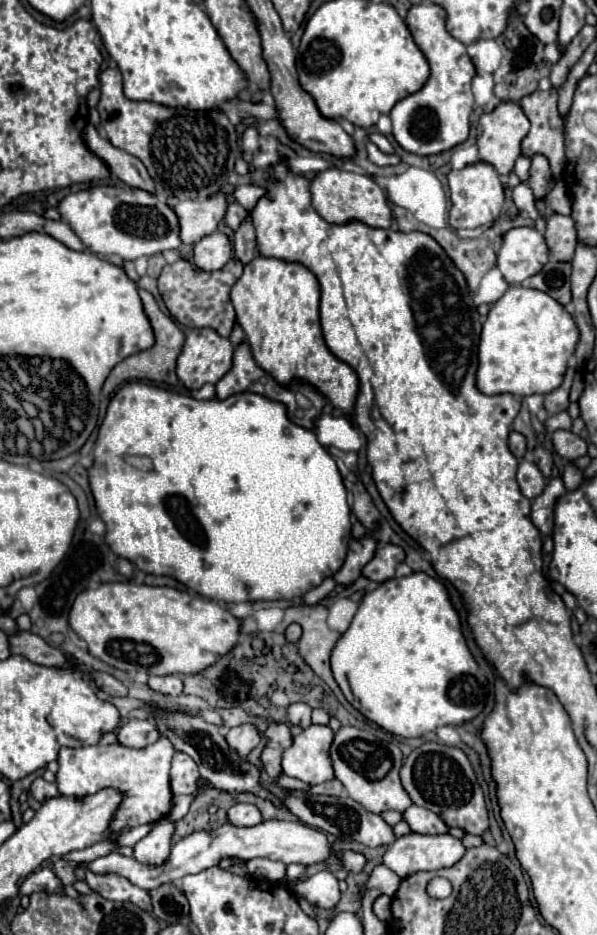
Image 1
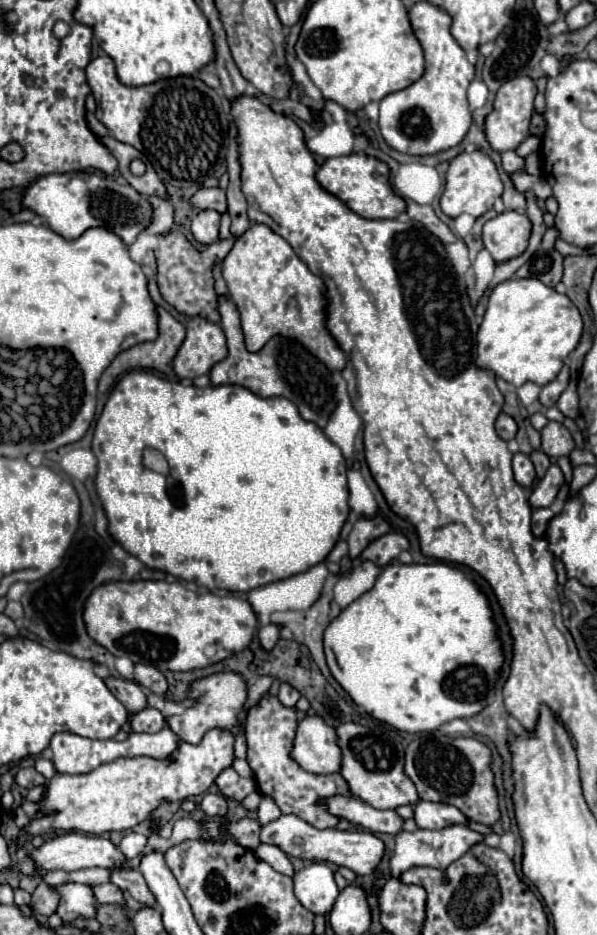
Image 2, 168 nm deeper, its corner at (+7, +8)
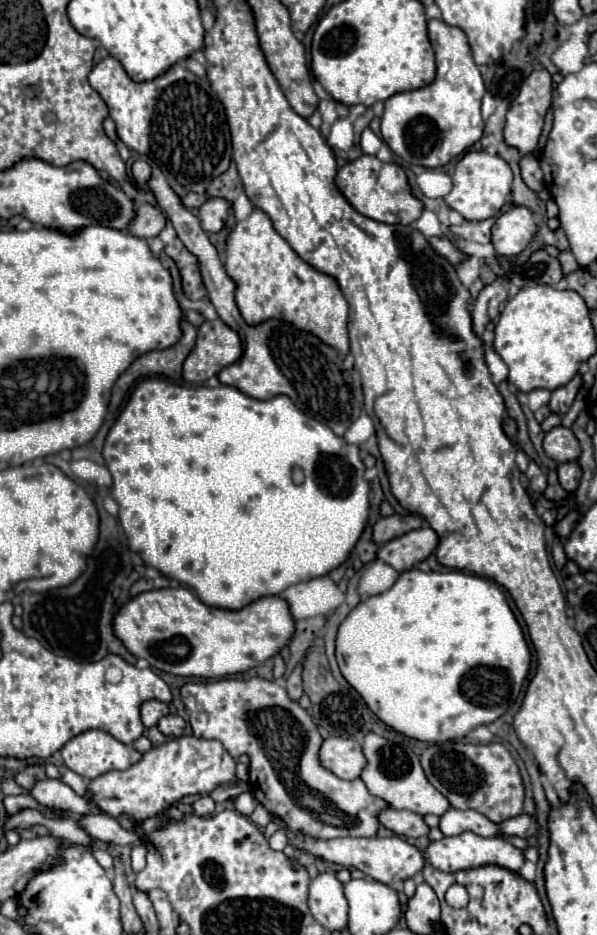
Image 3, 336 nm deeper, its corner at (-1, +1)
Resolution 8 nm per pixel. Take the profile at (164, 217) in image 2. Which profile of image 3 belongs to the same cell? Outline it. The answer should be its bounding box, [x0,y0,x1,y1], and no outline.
[129,204,165,238]

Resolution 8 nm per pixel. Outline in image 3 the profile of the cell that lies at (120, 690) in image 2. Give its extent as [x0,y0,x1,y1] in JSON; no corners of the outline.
[141,700,169,728]

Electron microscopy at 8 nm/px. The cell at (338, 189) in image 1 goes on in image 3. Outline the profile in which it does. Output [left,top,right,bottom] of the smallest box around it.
[337,154,423,224]

